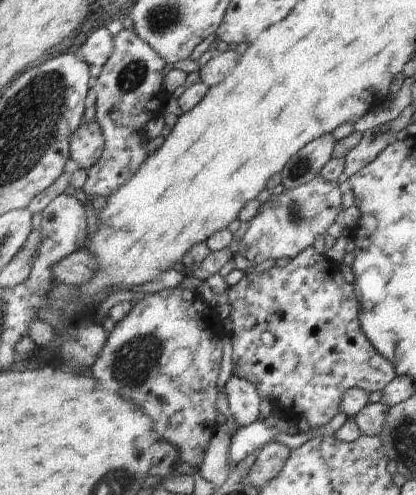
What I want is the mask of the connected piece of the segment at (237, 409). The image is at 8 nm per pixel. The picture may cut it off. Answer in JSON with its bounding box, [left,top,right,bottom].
[222,375,260,427]

